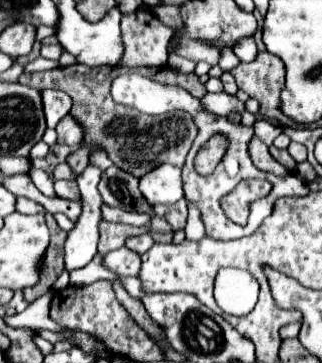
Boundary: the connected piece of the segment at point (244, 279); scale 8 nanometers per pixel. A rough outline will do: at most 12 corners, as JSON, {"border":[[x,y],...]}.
{"border":[[221,269],[217,305],[235,317],[257,303],[259,283],[247,271]]}

